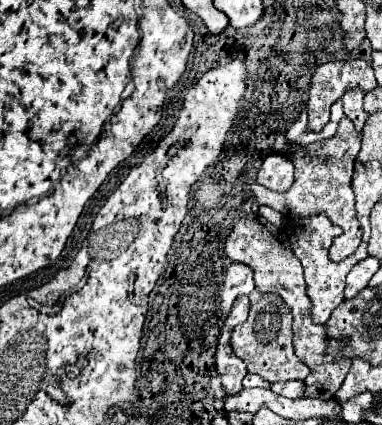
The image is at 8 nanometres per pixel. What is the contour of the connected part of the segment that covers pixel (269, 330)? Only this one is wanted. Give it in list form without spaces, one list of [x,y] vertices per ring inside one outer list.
[[[253,290],[249,294],[251,310],[249,318],[235,326],[231,332],[231,348],[237,358],[241,358],[249,372],[259,374],[267,382],[279,382],[279,380],[303,380],[307,376],[307,366],[297,360],[293,354],[293,332],[291,332],[291,310],[279,300],[275,294],[263,294],[259,290]]]

